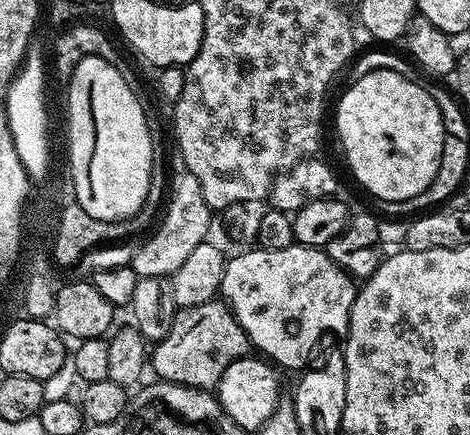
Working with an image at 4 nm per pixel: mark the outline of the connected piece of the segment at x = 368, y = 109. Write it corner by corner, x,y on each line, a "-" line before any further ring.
371,69
363,73
343,93
335,109
335,129
347,156
347,165
355,181
368,189
380,201
407,200
425,191
437,175
441,159
441,147
445,136
445,118
433,103
428,86
418,85
411,77
395,69

